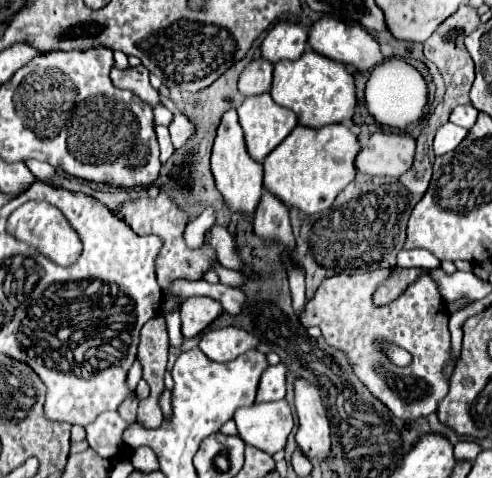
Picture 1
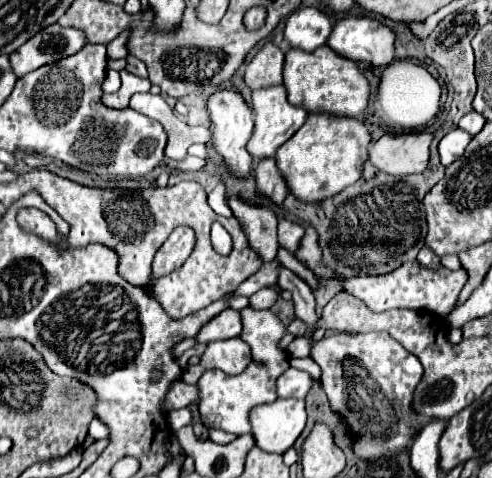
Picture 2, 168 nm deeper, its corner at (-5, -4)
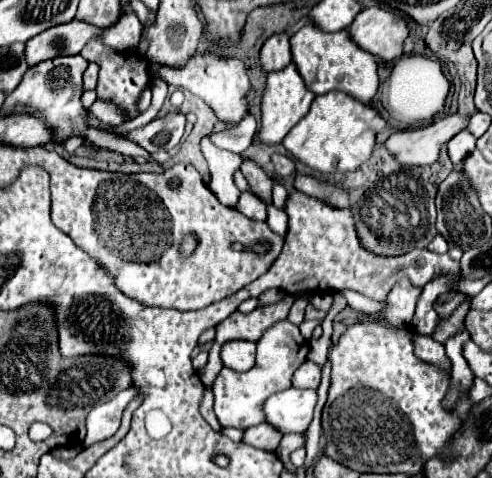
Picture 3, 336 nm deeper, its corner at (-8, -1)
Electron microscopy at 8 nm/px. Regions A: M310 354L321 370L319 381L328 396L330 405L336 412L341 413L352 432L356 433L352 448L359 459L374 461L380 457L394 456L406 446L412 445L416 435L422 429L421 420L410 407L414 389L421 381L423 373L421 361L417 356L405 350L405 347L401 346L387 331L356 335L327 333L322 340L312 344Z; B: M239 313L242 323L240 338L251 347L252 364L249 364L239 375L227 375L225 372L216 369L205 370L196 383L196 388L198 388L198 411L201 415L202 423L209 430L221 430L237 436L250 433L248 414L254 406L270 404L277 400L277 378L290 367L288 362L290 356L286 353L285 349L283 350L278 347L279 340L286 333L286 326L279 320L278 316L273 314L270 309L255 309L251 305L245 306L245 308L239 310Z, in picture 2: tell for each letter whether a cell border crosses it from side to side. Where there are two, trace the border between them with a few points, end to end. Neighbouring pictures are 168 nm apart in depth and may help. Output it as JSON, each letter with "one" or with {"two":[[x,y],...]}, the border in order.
{"A":"one","B":"one"}

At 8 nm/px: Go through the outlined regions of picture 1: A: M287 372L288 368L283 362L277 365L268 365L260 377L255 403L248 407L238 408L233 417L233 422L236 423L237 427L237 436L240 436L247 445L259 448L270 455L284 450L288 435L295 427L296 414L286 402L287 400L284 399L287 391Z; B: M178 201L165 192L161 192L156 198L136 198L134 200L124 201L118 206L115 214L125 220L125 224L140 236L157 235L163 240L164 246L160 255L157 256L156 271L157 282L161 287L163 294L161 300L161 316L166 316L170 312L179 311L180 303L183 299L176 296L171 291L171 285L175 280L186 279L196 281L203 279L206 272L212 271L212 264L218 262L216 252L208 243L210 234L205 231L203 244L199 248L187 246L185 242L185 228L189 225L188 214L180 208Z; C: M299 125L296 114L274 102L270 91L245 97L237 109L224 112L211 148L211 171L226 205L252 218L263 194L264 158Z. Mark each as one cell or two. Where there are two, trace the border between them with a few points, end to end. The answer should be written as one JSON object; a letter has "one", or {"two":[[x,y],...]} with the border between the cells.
{"A":{"two":[[283,399],[269,401],[255,403]]},"B":"one","C":{"two":[[237,109],[236,115],[243,132],[244,146],[248,153],[260,163]]}}

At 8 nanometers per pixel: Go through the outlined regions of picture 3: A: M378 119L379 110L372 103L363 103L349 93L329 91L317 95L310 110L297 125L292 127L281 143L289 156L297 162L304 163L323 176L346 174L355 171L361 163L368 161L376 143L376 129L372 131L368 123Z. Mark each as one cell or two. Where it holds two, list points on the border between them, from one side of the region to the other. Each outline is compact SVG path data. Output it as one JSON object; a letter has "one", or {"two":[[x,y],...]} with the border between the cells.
{"A":"one"}

